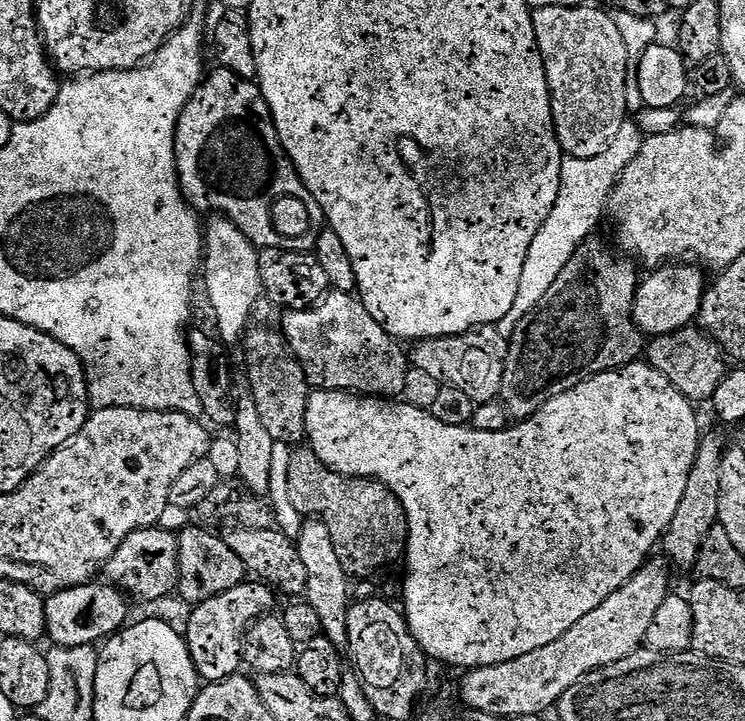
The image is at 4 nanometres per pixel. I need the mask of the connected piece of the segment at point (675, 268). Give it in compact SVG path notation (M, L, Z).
M676 262L671 266L661 266L641 279L634 302L634 322L645 337L651 338L682 330L699 317L700 303L704 301L706 291L706 279L704 280L703 276L705 273L695 263L688 263L692 262Z

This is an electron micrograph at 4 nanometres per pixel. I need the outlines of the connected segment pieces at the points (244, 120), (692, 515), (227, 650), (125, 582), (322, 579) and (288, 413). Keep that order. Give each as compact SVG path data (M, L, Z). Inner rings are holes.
M219 66L213 69L213 72L211 69L207 73L196 93L188 99L176 123L176 178L180 181L180 193L197 213L203 214L213 208L216 211L213 213L231 220L257 249L312 252L320 237L320 232L316 230L323 229L326 224L324 211L318 202L314 202L314 194L306 190L298 170L292 165L292 159L284 152L272 121L272 111L268 109L266 98L260 92L259 83L244 80L238 74ZM279 200L297 200L304 207L304 216L309 226L316 229L305 236L283 236L276 229L276 220L272 217L272 207Z
M716 432L710 433L709 436L707 433L701 439L698 454L694 458L694 466L690 470L690 478L686 478L686 491L682 494L682 502L678 502L678 511L662 537L662 548L668 551L667 559L680 568L695 569L696 559L706 534L710 534L710 530L717 527L718 466L722 466L722 454L725 447L726 440L723 440Z
M245 582L195 605L188 616L188 629L182 635L188 641L190 658L201 681L216 684L237 675L241 671L242 642L253 620L271 613L276 604L277 593L267 584Z
M164 526L143 528L130 534L109 558L106 565L107 579L132 598L149 596L152 600L160 600L171 592L173 595L180 582L177 539L177 533L167 532Z
M308 518L294 539L302 563L306 565L306 602L314 606L314 611L318 613L322 622L322 635L336 648L347 649L350 578L346 570L342 570L342 562L338 562L334 542L330 542L330 530L326 530L326 526L320 520Z
M249 327L242 337L244 368L248 371L247 391L258 406L262 426L280 446L296 446L305 439L306 402L310 385L298 358L288 349L288 341L279 331Z

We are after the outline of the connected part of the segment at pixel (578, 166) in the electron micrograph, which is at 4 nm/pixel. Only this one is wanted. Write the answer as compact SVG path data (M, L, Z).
M626 122L622 126L622 130L618 130L618 138L614 138L614 142L610 142L610 146L606 146L606 150L602 150L602 154L598 154L594 158L570 156L562 162L558 202L554 202L554 210L550 210L550 218L546 218L546 222L542 222L542 230L538 230L534 242L530 242L530 254L526 254L526 266L522 266L522 278L518 282L518 298L514 298L514 306L510 306L510 314L506 314L506 318L502 318L494 326L503 336L512 337L518 322L522 322L522 318L526 318L526 314L530 314L530 310L534 310L534 306L538 306L538 302L542 302L542 294L546 294L546 290L550 290L550 286L554 286L554 278L558 278L558 274L562 274L562 266L566 266L566 262L570 262L570 258L578 250L578 246L595 233L592 231L599 226L600 219L605 219L608 199L622 170L626 170L626 166L630 166L630 162L634 162L634 158L638 158L638 150L642 150L645 139L643 130L637 124Z

